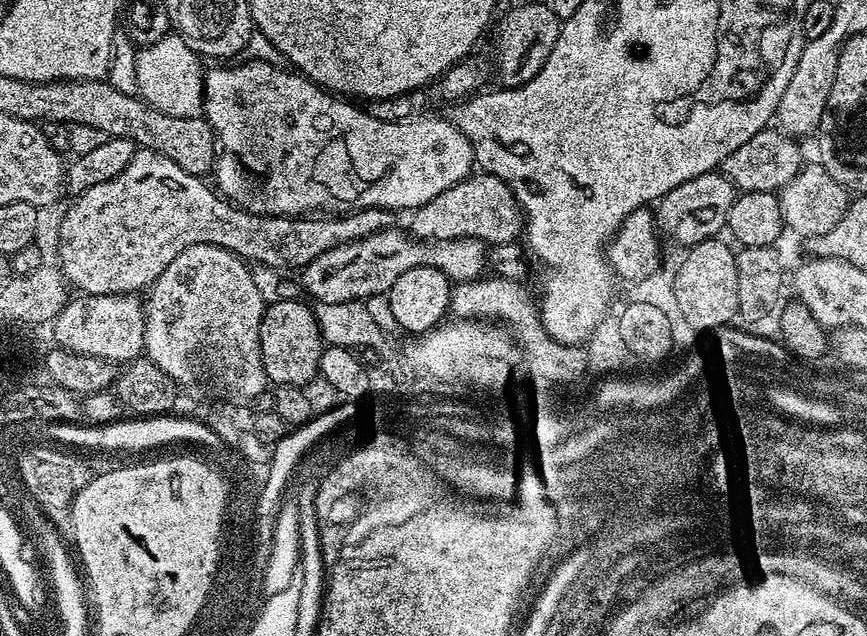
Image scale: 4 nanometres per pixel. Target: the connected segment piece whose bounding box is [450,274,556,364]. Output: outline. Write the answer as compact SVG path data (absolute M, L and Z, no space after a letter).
M495 274L489 276L489 280L479 278L457 283L453 287L451 315L462 320L495 318L497 321L507 322L518 333L519 343L530 364L544 364L544 356L548 356L548 360L552 360L552 352L556 352L556 348L552 348L552 344L548 344L549 334L545 330L543 322L540 321L537 301L533 297L532 300L528 297L528 292L524 289L525 285L519 280L502 278Z

